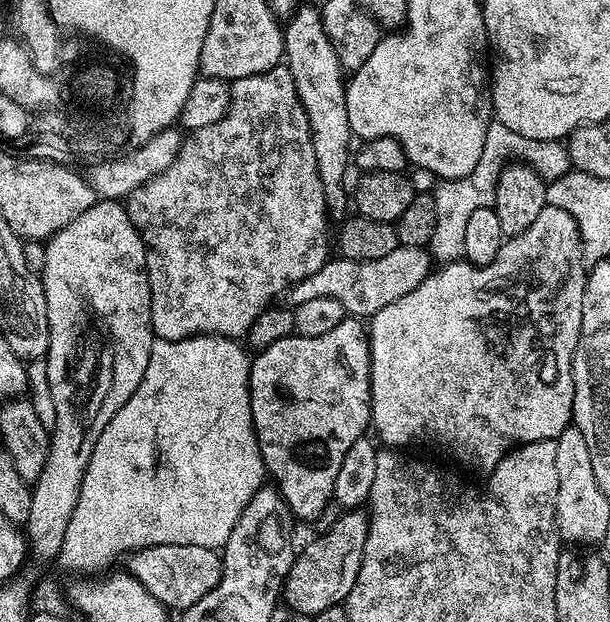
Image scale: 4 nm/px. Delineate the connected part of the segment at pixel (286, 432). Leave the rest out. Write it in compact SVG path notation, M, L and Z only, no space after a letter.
M348 315L326 335L292 335L258 350L251 363L251 410L263 467L275 480L274 488L291 508L292 518L314 522L335 496L333 483L349 447L371 425L371 343L364 322Z

